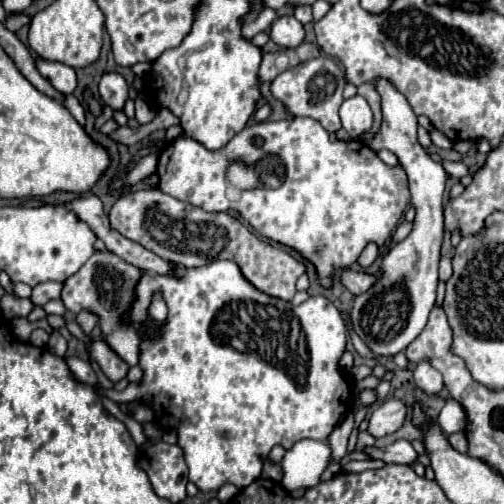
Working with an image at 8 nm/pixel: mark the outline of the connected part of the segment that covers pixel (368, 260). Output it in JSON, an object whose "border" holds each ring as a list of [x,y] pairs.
{"border":[[[367,244],[365,250],[363,250],[361,256],[359,256],[359,264],[361,264],[363,268],[369,266],[369,264],[373,264],[373,260],[377,258],[377,254],[379,254],[379,246],[377,246],[377,244]]]}

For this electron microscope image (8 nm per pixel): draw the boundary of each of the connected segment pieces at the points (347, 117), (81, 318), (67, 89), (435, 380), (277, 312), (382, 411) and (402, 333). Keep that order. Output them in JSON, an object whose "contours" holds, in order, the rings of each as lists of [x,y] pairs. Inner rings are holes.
{"contours":[[[[353,96],[349,100],[345,100],[341,104],[341,122],[343,122],[343,128],[353,136],[361,136],[363,132],[367,132],[373,124],[373,112],[367,104],[367,100],[363,96]]],[[[81,312],[79,316],[77,316],[77,324],[83,328],[83,332],[87,332],[87,334],[91,334],[91,330],[97,326],[97,316],[93,316],[93,312]]],[[[39,58],[35,62],[39,74],[49,80],[53,84],[53,88],[57,88],[59,92],[63,94],[71,94],[77,86],[77,76],[75,76],[75,70],[67,64],[61,64],[61,62],[51,62],[51,60],[43,60]]],[[[419,362],[413,376],[415,384],[427,394],[439,394],[443,390],[443,376],[429,362]]],[[[213,260],[213,262],[209,262],[201,268],[173,266],[171,274],[151,274],[151,272],[141,270],[141,278],[139,278],[137,288],[135,288],[135,300],[129,306],[129,312],[125,312],[123,322],[127,326],[135,328],[141,336],[139,366],[143,370],[143,376],[141,376],[139,382],[131,382],[123,392],[104,389],[99,383],[95,389],[101,395],[117,402],[117,404],[147,404],[155,412],[155,418],[157,418],[159,426],[175,430],[177,432],[177,444],[185,452],[185,462],[187,462],[187,468],[189,468],[189,480],[203,492],[219,490],[227,482],[234,484],[238,489],[249,486],[253,480],[261,477],[263,462],[267,460],[267,454],[271,452],[273,446],[279,444],[283,448],[291,448],[297,440],[303,440],[303,438],[323,442],[333,432],[333,428],[339,424],[339,418],[351,410],[351,400],[353,400],[351,380],[345,378],[343,372],[339,370],[339,360],[341,360],[341,356],[345,352],[345,344],[347,344],[345,322],[343,322],[339,310],[325,296],[311,296],[309,300],[305,300],[299,306],[293,306],[291,302],[269,296],[269,294],[253,288],[253,284],[249,284],[249,280],[245,280],[239,264],[233,262],[233,260]],[[155,294],[161,294],[161,298],[165,300],[169,312],[167,312],[167,320],[163,324],[151,324],[149,326],[145,320],[149,316],[147,310],[149,310],[149,304],[153,302]]],[[[391,398],[383,404],[379,404],[371,418],[369,418],[369,428],[367,432],[375,438],[381,438],[381,436],[387,436],[387,434],[393,434],[397,432],[401,426],[405,424],[405,420],[391,420]]],[[[375,80],[373,84],[383,100],[383,124],[371,142],[371,150],[377,152],[387,148],[403,164],[409,178],[411,204],[415,206],[415,220],[409,236],[383,256],[375,284],[367,292],[353,298],[349,316],[355,332],[375,354],[395,356],[421,334],[435,304],[437,266],[443,244],[443,190],[447,172],[441,164],[433,162],[427,150],[417,142],[417,116],[413,114],[405,96],[399,94],[387,80]]]]}

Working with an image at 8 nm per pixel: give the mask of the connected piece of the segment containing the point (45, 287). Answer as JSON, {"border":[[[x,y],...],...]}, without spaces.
{"border":[[[41,282],[33,288],[33,294],[31,294],[31,302],[35,306],[43,306],[45,302],[53,300],[53,298],[59,298],[61,296],[61,290],[63,290],[63,284],[61,282]]]}

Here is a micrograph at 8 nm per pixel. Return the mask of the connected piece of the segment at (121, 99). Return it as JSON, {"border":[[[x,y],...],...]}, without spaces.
{"border":[[[115,72],[103,74],[103,78],[99,82],[99,96],[111,110],[123,110],[127,98],[129,98],[127,82],[123,80],[121,74],[115,74]]]}

